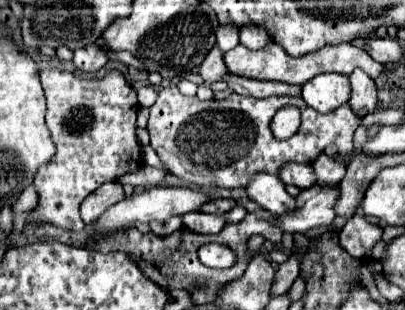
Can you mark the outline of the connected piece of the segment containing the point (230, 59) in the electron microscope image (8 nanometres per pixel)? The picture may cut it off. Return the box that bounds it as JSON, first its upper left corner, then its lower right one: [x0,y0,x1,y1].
[225,45,385,85]

